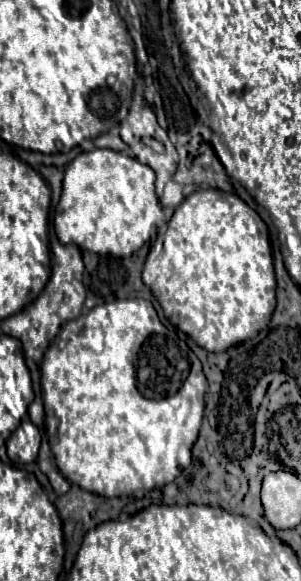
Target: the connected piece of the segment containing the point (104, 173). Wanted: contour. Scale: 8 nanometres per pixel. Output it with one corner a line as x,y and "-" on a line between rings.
95,149
77,155
69,163
63,177
63,193
55,209
55,233
63,245
73,243
79,249
87,249
97,255
131,257
143,243
155,238
163,221
163,209
155,195
155,173
135,157
127,157
113,149

